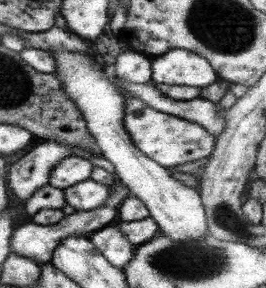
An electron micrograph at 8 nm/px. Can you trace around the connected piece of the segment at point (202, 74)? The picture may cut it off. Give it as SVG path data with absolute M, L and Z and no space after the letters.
M172 49L163 55L151 57L152 78L156 84L186 85L199 89L220 81L209 62L186 49Z

